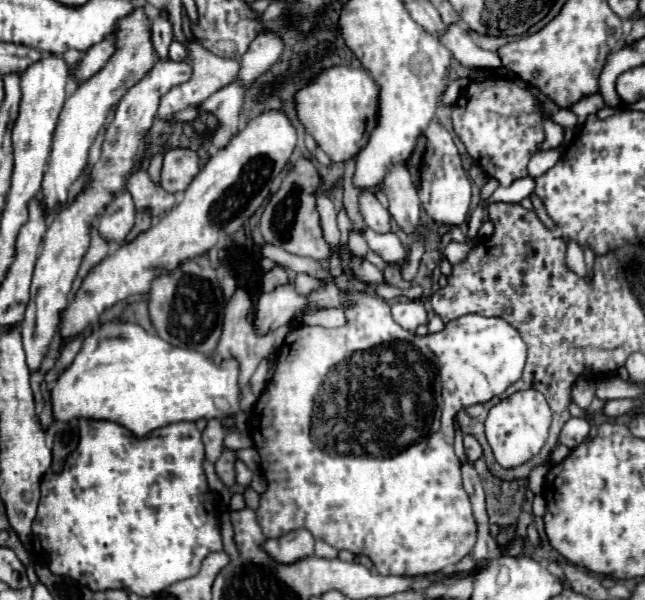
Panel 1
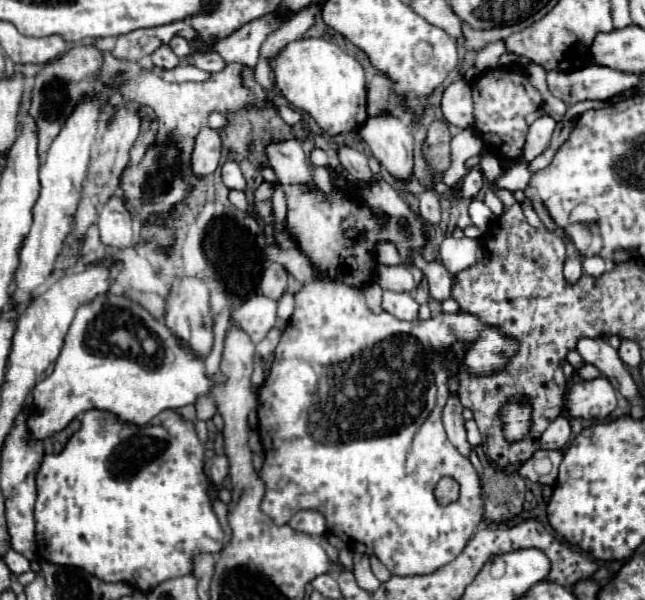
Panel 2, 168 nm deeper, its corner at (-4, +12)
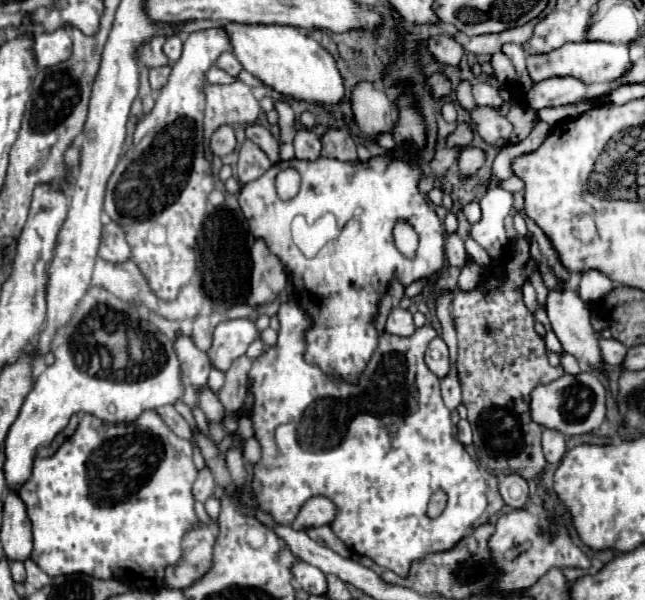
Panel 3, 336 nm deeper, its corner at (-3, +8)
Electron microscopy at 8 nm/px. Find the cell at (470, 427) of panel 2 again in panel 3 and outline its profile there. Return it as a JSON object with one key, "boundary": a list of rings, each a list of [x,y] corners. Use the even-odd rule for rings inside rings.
{"boundary":[[[467,420],[457,422],[457,438],[461,444],[471,444],[471,426]]]}

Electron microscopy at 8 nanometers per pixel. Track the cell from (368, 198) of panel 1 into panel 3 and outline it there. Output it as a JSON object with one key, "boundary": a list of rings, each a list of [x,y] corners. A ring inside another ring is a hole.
{"boundary":[[[329,128],[321,136],[321,154],[327,158],[337,158],[343,162],[355,162],[357,160],[357,150],[355,142],[349,136],[349,132],[339,130],[339,128]]]}

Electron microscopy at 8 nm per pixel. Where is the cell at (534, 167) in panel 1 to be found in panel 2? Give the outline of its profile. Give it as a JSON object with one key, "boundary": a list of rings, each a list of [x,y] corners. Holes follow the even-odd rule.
{"boundary":[[[516,162],[514,166],[508,168],[506,174],[502,174],[496,180],[496,188],[508,188],[510,192],[514,190],[524,190],[530,182],[530,168],[524,162]]]}

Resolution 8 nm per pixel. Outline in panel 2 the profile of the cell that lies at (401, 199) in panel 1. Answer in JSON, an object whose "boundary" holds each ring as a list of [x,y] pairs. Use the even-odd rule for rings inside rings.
{"boundary":[[[392,116],[368,118],[358,134],[392,178],[410,182],[414,174],[414,138],[402,120]]]}

